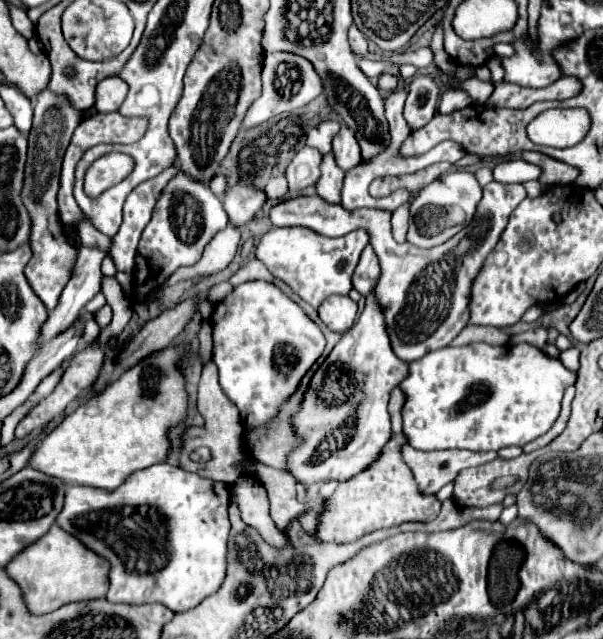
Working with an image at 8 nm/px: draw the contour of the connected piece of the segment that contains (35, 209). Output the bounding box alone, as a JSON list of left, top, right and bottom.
[20,87,84,309]

